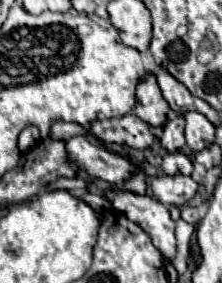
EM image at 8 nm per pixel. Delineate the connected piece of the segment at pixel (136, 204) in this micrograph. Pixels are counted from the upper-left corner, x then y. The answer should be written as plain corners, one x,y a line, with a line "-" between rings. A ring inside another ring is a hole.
110,190
108,200
112,206
126,214
132,222
142,226
142,230
152,238
154,246
160,250
164,262
174,262
176,258
176,238
174,238
174,220
168,214
168,208
162,206
156,198
138,196
126,190

